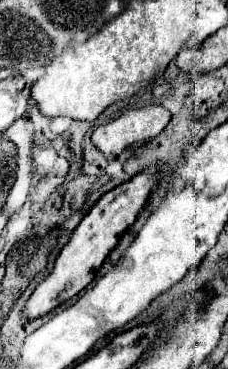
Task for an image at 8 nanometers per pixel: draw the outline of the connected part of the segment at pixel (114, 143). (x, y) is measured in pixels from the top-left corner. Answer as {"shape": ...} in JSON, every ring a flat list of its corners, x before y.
{"shape":[[146,105,122,113,118,119,100,125,92,133,92,143,104,155,118,155,134,143,152,141,170,121,170,111,162,105]]}

